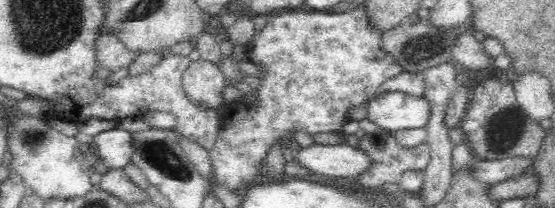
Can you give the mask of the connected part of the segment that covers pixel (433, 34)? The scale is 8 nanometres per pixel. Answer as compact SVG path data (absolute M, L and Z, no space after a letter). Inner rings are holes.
M414 16L410 20L404 20L396 26L385 30L382 36L383 46L385 46L387 52L394 56L394 59L399 64L402 64L404 72L423 73L428 68L432 68L432 66L450 62L455 40L465 31L469 31L470 27L471 21L467 21L460 27L440 29L432 21L418 17L416 20Z

